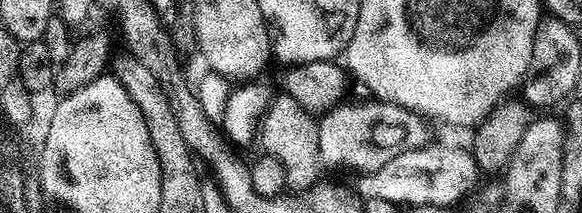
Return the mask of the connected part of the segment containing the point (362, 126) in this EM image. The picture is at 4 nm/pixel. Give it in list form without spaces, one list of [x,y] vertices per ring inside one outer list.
[[[371,100],[372,102],[354,102],[335,106],[327,114],[319,119],[318,128],[318,152],[320,153],[320,165],[336,170],[344,165],[348,170],[357,170],[357,175],[372,174],[378,172],[384,164],[393,160],[399,153],[409,150],[409,147],[422,147],[429,141],[428,126],[423,117],[415,111],[408,110],[405,106],[395,106],[392,102],[383,100]]]

